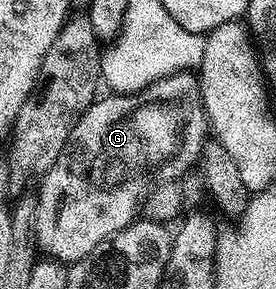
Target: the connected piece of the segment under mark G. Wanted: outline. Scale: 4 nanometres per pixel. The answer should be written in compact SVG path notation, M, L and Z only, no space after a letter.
M191 71L171 72L153 84L147 84L140 92L107 95L93 100L78 118L70 138L64 142L58 162L54 162L41 179L44 181L40 184L36 201L35 234L39 245L65 266L86 258L94 246L106 242L134 223L157 183L156 171L167 164L170 171L178 171L184 152L190 151L195 144L203 145L210 136L200 82Z

